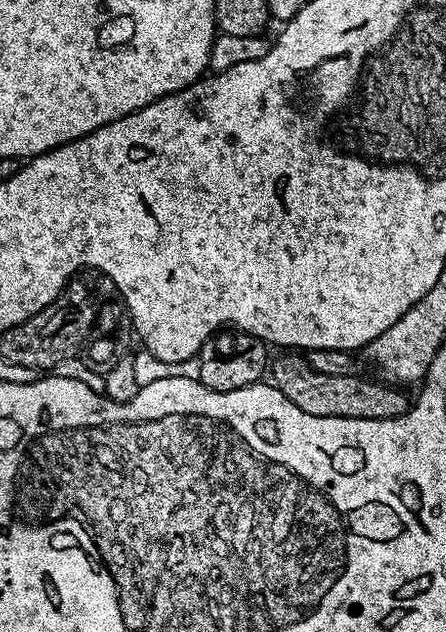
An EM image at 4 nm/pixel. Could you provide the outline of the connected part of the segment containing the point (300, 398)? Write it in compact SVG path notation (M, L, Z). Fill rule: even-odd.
M284 352L280 359L270 366L270 382L302 412L310 412L310 416L323 418L349 418L350 420L394 420L408 410L410 398L403 394L403 389L383 381L371 382L368 378L359 378L353 372L346 376L326 376L326 372L318 372L308 365L307 357L296 352Z

